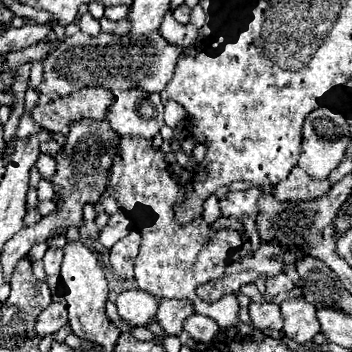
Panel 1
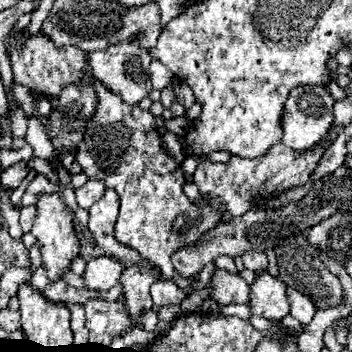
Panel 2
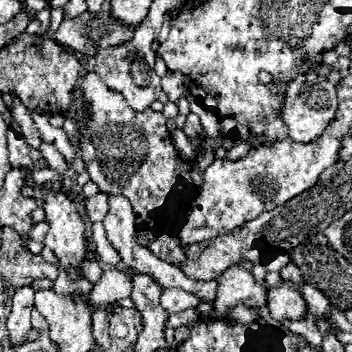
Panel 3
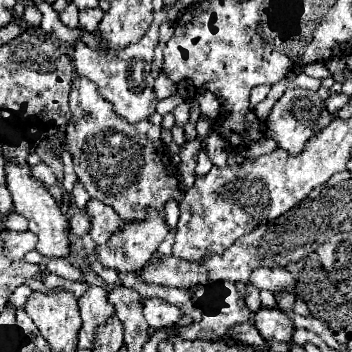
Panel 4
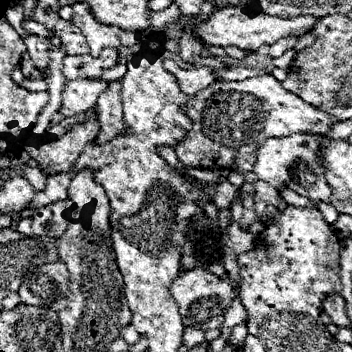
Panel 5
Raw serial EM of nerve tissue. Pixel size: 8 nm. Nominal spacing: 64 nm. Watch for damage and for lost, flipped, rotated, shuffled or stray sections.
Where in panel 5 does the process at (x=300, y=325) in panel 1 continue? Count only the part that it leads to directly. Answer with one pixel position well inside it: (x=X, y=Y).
(x=12, y=196)

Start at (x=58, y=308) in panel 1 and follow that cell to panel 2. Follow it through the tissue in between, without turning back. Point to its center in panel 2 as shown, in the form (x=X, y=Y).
(x=10, y=285)

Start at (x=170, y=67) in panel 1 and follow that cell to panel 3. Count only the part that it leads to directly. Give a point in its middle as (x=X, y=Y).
(x=86, y=34)

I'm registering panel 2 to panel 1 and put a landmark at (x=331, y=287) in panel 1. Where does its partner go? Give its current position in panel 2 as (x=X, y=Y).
(x=305, y=266)

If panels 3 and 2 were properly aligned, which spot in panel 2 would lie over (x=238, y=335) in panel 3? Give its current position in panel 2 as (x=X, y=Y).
(x=216, y=334)

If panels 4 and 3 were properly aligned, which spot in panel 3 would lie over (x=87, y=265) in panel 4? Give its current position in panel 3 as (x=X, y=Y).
(x=96, y=254)

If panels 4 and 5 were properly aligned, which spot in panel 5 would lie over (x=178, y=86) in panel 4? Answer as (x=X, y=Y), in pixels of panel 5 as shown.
(x=273, y=207)

